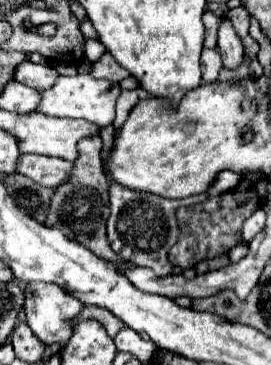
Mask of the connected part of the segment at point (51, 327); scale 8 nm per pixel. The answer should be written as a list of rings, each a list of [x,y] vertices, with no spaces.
[[[36,282],[28,284],[24,316],[38,340],[44,344],[58,342],[64,346],[70,338],[70,320],[80,314],[82,304],[74,296],[68,296],[60,286]]]

